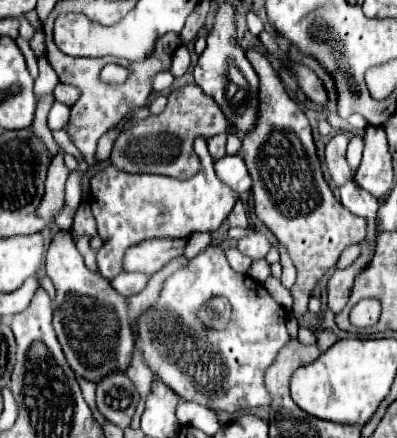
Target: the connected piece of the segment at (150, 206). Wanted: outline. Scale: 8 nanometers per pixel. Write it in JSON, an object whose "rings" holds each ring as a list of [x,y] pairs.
{"rings":[[[196,139],[196,155],[200,159],[200,171],[184,181],[166,179],[162,175],[132,175],[106,167],[90,179],[92,213],[98,225],[98,235],[104,245],[96,253],[98,271],[102,277],[122,273],[122,255],[128,247],[156,237],[180,239],[190,237],[194,231],[214,233],[236,205],[236,193],[218,179],[214,171],[214,159],[206,149],[206,139]]]}

